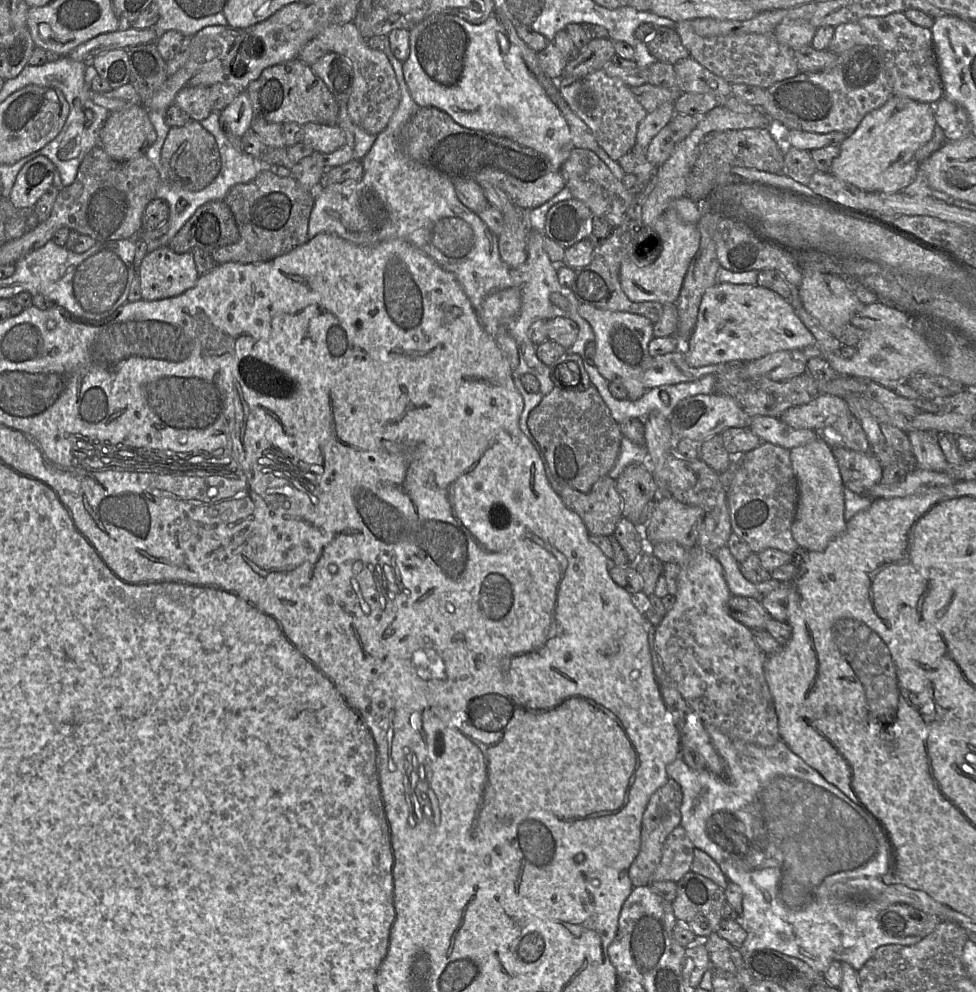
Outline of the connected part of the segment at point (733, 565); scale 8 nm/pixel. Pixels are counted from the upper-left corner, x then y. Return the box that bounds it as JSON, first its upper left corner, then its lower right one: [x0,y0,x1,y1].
[714,546,764,600]

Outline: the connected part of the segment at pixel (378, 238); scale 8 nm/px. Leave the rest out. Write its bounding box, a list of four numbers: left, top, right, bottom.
[308,59,716,424]

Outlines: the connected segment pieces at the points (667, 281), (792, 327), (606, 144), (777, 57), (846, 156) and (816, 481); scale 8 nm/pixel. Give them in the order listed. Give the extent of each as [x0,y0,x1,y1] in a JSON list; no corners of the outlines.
[[619,208,700,304],[685,283,816,367],[556,69,648,161],[673,20,800,89],[830,95,936,193],[790,441,846,552]]

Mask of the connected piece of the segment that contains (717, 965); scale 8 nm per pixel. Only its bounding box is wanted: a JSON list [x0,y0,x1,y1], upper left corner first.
[703,932,746,975]

